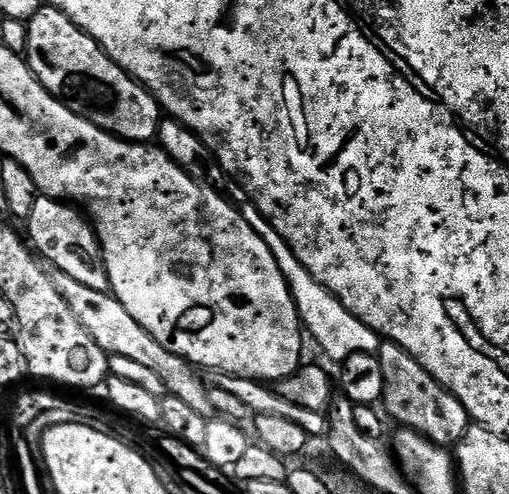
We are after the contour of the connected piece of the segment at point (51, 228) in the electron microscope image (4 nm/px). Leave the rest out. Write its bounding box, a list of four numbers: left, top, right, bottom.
[25,195,111,293]

